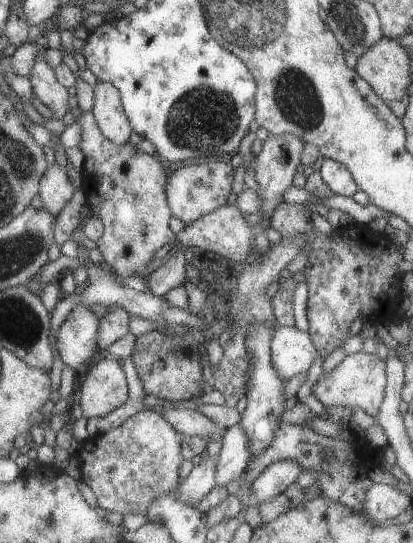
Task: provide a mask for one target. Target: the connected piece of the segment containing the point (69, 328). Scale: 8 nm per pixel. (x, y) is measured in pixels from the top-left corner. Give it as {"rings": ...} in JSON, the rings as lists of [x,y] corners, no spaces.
{"rings":[[[82,304],[76,305],[68,312],[55,333],[55,346],[64,365],[68,365],[76,371],[79,365],[90,361],[92,353],[97,350],[95,335],[97,334],[98,322],[99,318],[94,317],[94,314]]]}

